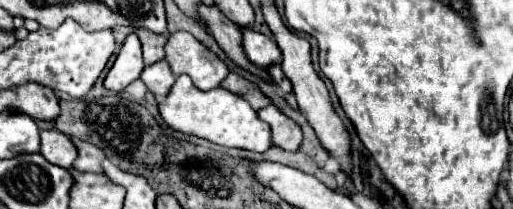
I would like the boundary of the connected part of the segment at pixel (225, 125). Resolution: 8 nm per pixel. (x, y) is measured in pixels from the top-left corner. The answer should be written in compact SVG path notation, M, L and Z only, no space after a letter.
M187 75L177 77L169 95L159 103L159 113L171 129L197 135L217 145L241 147L259 153L271 149L271 127L265 121L259 121L257 111L251 109L251 105L241 95L235 95L223 87L201 91Z

